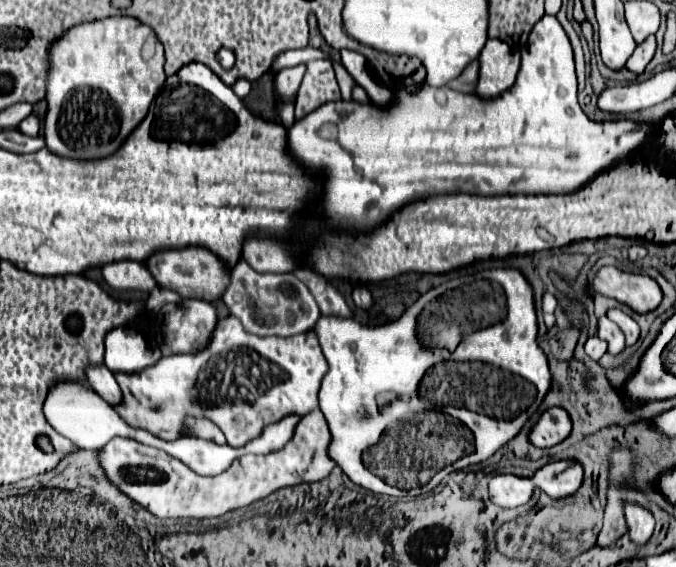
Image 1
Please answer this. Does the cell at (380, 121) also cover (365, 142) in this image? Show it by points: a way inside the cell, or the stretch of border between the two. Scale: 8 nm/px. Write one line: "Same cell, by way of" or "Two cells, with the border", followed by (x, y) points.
Same cell, by way of (368, 131)

